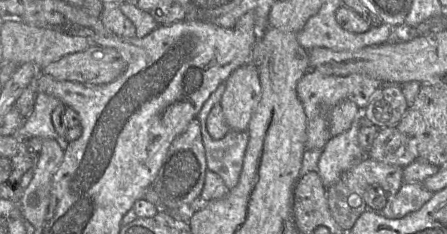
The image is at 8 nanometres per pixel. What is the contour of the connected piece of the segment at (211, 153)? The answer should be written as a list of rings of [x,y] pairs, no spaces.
[[[222,83],[203,104],[198,114],[203,144],[206,150],[207,167],[216,172],[231,190],[239,181],[243,168],[245,153],[249,141],[248,131],[230,130],[222,139],[214,139],[207,127],[207,119],[211,109],[221,103],[225,91]]]

